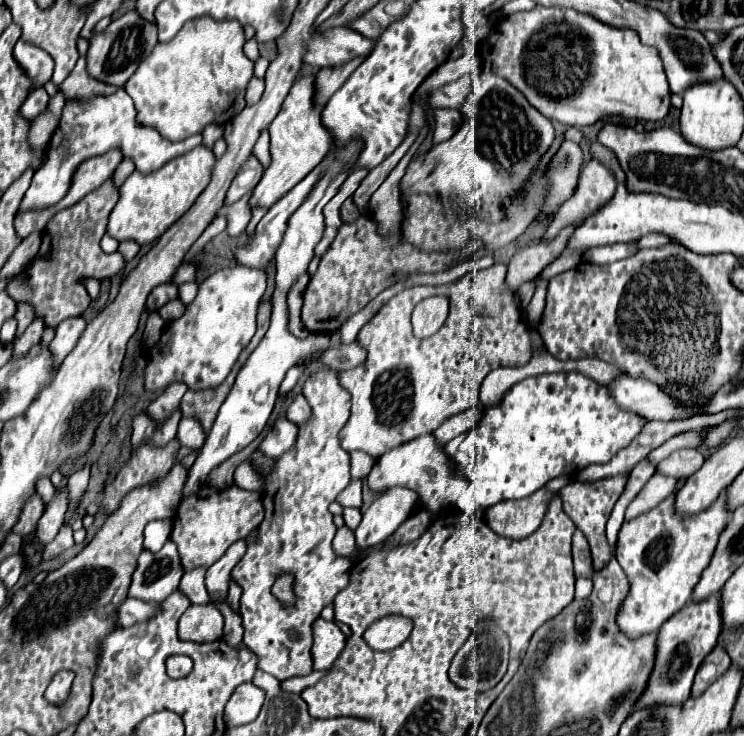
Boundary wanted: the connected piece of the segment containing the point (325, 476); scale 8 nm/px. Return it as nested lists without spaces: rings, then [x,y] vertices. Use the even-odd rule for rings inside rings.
[[[320,369],[312,373],[302,387],[302,395],[306,397],[312,417],[304,427],[298,425],[298,437],[292,447],[292,451],[286,451],[280,455],[270,471],[262,471],[258,465],[252,465],[258,475],[264,479],[264,519],[258,525],[258,539],[254,545],[248,545],[244,557],[236,563],[232,569],[232,579],[242,587],[240,597],[240,615],[242,625],[246,621],[246,631],[242,645],[246,645],[252,653],[258,657],[258,669],[274,675],[278,681],[296,677],[296,675],[308,675],[312,671],[312,625],[320,617],[320,611],[334,601],[334,597],[348,585],[348,571],[350,571],[350,559],[338,557],[332,549],[332,539],[336,533],[336,525],[332,523],[332,513],[328,511],[328,505],[336,499],[336,495],[350,483],[350,455],[342,449],[338,441],[338,433],[346,425],[350,417],[350,395],[344,387],[340,387],[338,373],[332,369]],[[280,575],[292,575],[294,577],[294,605],[284,605],[276,599],[272,593],[272,585]]]

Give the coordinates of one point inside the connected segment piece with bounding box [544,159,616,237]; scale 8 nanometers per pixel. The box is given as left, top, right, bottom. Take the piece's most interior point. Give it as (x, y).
(597, 184)

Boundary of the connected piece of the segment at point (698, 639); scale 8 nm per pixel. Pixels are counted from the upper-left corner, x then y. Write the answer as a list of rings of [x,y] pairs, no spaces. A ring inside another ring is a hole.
[[[714,593],[702,601],[690,601],[676,615],[672,615],[660,629],[656,665],[654,665],[648,687],[634,709],[650,707],[654,703],[682,703],[682,701],[686,701],[690,697],[690,687],[692,687],[696,669],[700,667],[704,657],[714,649],[720,631],[722,631],[720,593]]]

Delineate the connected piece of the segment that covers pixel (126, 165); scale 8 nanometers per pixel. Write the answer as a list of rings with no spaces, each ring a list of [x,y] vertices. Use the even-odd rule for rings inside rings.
[[[122,159],[122,163],[120,163],[120,165],[116,167],[116,171],[114,171],[114,173],[116,173],[116,175],[114,175],[114,177],[116,177],[116,179],[114,179],[114,181],[116,181],[116,187],[120,187],[120,185],[124,183],[124,179],[126,179],[132,171],[134,171],[132,161],[130,161],[130,159]]]

